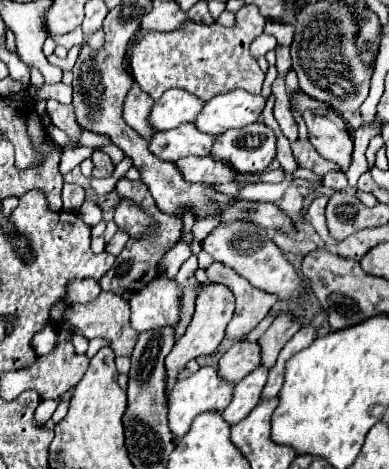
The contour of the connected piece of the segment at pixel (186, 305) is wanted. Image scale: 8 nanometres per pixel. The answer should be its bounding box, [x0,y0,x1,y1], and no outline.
[175,255,200,341]

